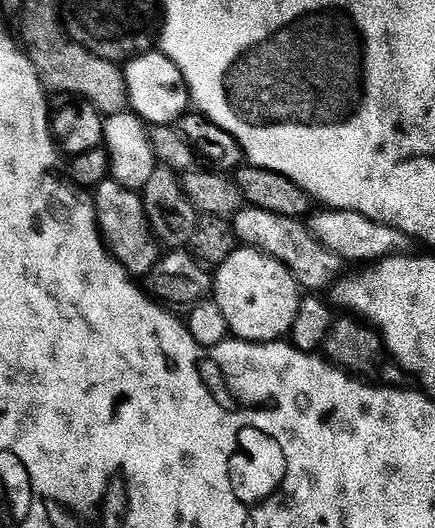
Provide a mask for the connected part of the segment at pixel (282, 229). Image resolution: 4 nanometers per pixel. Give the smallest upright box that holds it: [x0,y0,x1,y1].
[230,206,346,293]

